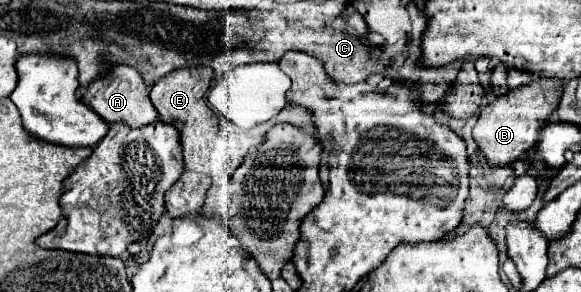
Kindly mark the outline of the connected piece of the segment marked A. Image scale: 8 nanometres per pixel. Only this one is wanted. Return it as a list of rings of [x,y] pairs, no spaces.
[[[116,65],[116,67],[112,67],[112,71],[110,71],[108,77],[92,81],[90,87],[86,89],[82,101],[94,113],[98,113],[108,125],[112,125],[112,123],[124,123],[124,125],[136,129],[136,127],[150,125],[152,121],[158,119],[158,113],[156,113],[154,105],[150,103],[148,89],[146,89],[142,77],[140,77],[140,73],[136,69],[132,69],[132,67],[126,67],[126,65]]]

